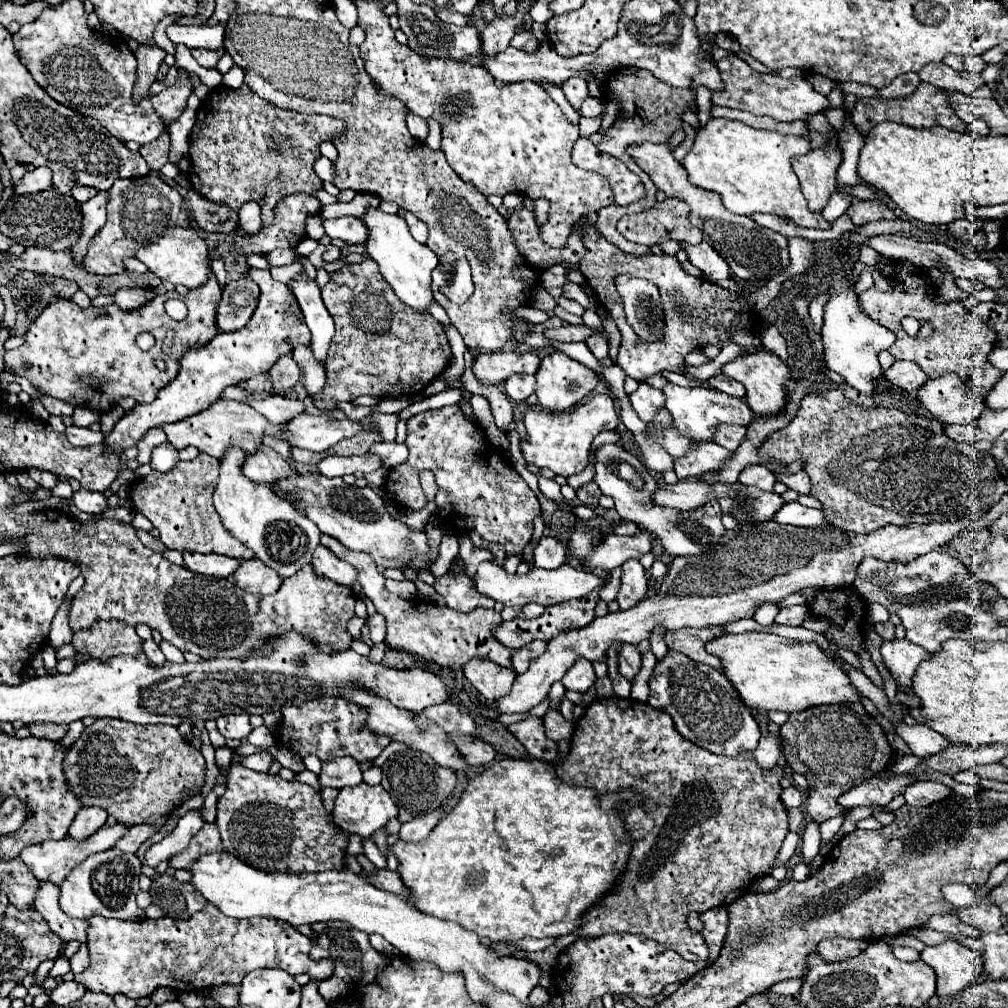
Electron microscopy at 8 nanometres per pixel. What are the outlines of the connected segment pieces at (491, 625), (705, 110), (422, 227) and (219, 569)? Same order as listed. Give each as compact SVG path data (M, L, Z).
M322 536L320 542L328 550L332 550L340 560L348 562L358 570L358 582L362 584L364 594L374 602L376 612L382 614L386 620L386 628L388 628L386 644L390 648L404 650L414 656L422 656L448 670L460 670L472 658L484 658L484 660L492 660L502 668L512 668L512 650L504 648L492 634L492 630L502 624L500 612L488 608L476 608L470 614L462 614L462 612L452 612L450 608L430 604L424 598L422 600L416 598L414 602L400 598L396 594L390 594L384 588L384 576L376 570L376 564L368 560L366 552L352 552L344 548L338 540L332 540L330 536Z
M696 88L696 104L698 104L700 124L706 124L706 120L710 120L710 106L712 106L708 88Z
M400 210L398 212L400 216L404 216L404 220L410 224L410 232L412 232L412 236L418 240L418 242L426 242L426 238L428 238L428 228L426 228L426 224L424 222L420 222L412 212L408 212L408 210Z
M184 552L184 566L198 574L208 574L216 578L228 578L238 568L236 558L220 556L220 554L200 554L200 552Z

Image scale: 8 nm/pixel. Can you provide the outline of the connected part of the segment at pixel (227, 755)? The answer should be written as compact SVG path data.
M228 746L215 749L215 761L221 772L225 772L229 769L232 756L232 750Z

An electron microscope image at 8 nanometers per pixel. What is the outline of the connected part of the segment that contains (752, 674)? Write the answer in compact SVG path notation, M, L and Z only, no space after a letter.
M744 632L722 634L710 640L706 650L722 660L722 674L740 692L748 708L792 714L820 704L860 702L860 692L850 684L846 672L812 642L786 640L764 632Z

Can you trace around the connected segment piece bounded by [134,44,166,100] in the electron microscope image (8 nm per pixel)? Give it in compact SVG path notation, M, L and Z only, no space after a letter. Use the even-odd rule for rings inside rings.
M140 44L138 50L134 52L136 60L138 60L138 84L136 84L136 96L134 100L140 100L142 94L148 94L150 84L154 82L154 76L166 56L166 52L162 52L156 46L150 44Z

